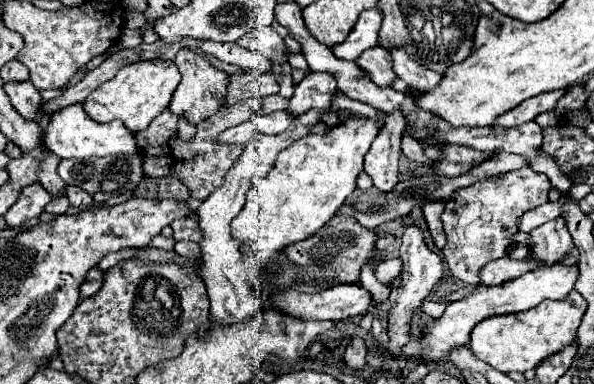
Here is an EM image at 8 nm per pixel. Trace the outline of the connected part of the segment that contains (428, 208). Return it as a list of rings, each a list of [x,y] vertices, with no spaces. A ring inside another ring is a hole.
[[[437,200],[437,202],[427,202],[427,204],[421,206],[423,218],[425,218],[425,222],[427,222],[427,228],[429,228],[429,232],[431,232],[433,242],[435,242],[437,248],[443,248],[443,246],[445,246],[445,232],[443,232],[443,224],[441,224],[441,220],[439,220],[439,214],[443,212],[443,206],[445,206],[445,204],[443,204],[441,200]]]

